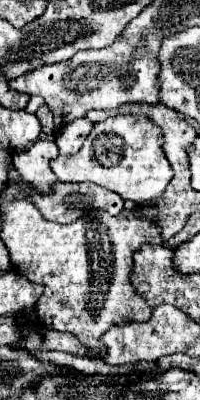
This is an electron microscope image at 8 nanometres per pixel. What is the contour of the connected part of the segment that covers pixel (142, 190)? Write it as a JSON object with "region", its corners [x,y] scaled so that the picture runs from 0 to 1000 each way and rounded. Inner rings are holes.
{"region":[[[585,288],[475,308],[415,368],[375,388],[295,388],[265,398],[255,423],[295,453],[455,453],[605,488],[615,498],[675,503],[685,513],[785,498],[865,443],[865,423],[815,383],[805,318],[715,288]]]}

